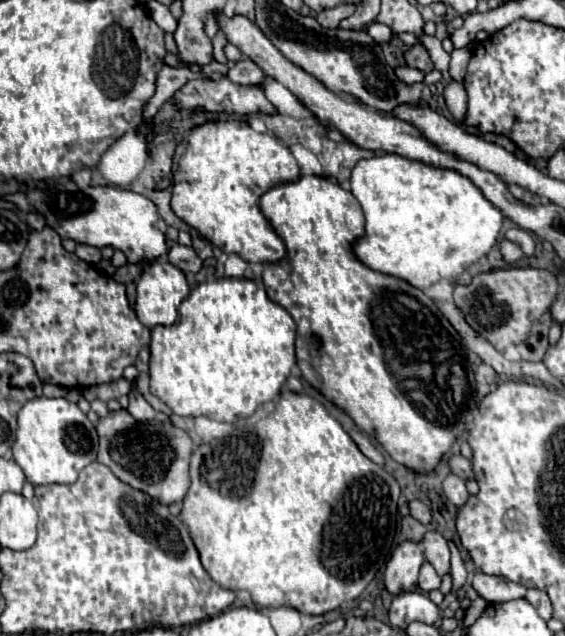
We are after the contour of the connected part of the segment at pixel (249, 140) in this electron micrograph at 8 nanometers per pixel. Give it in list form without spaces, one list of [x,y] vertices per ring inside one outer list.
[[[216,120],[204,122],[190,130],[186,138],[176,146],[174,152],[174,190],[172,190],[172,210],[188,226],[200,232],[208,242],[218,246],[228,254],[238,254],[246,262],[278,262],[284,258],[286,248],[278,234],[272,230],[264,218],[258,198],[276,184],[298,180],[300,168],[290,152],[290,148],[278,140],[272,132],[254,132],[242,120]]]

